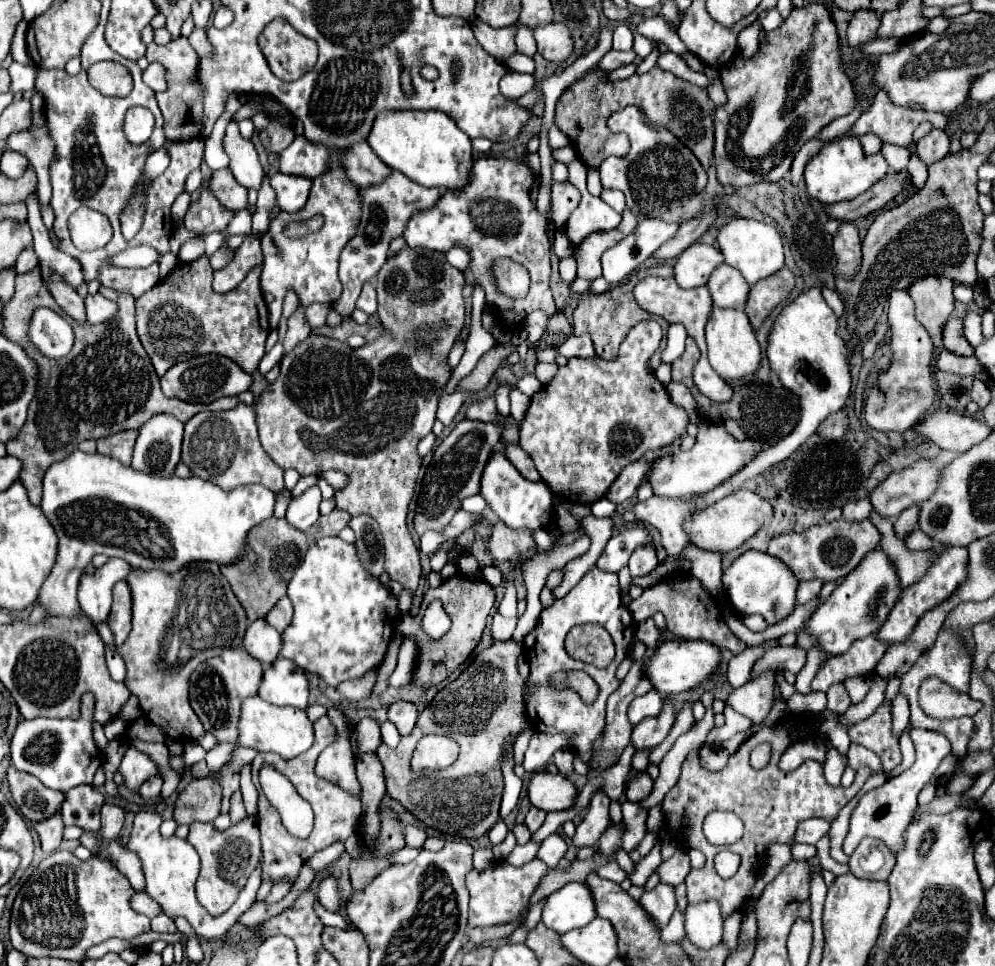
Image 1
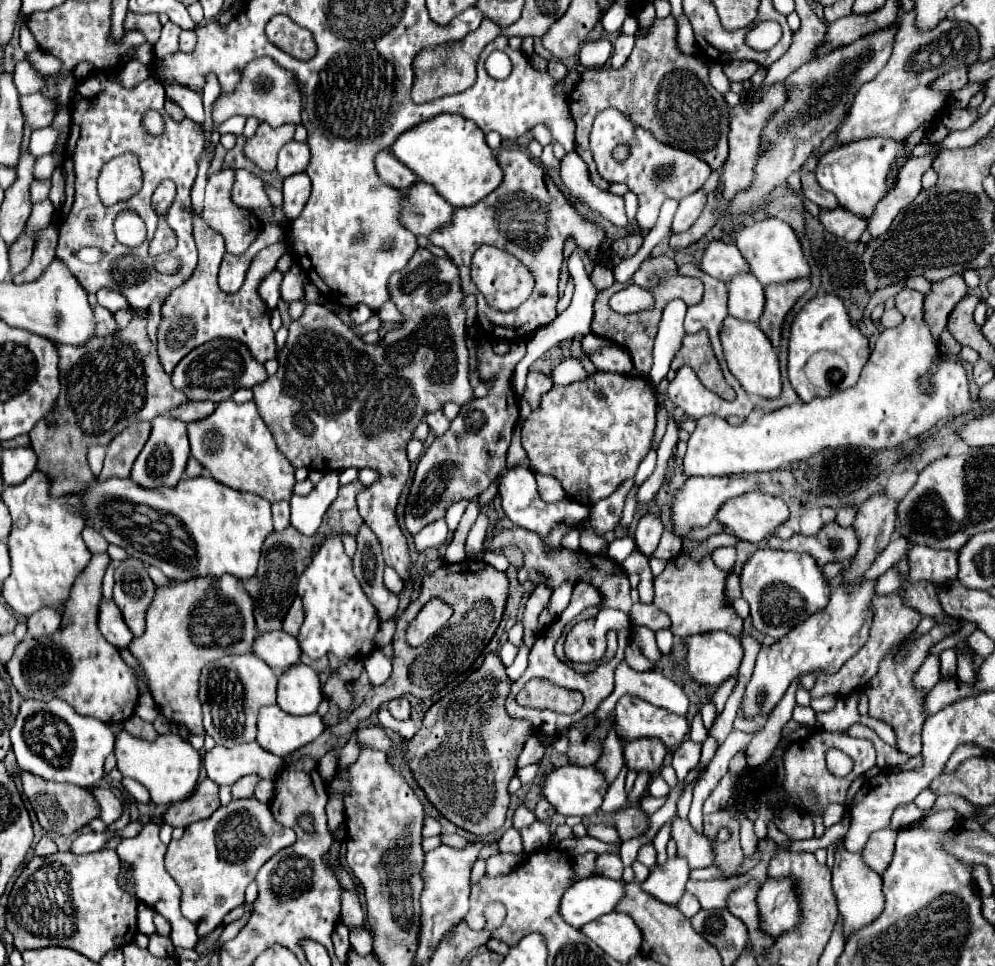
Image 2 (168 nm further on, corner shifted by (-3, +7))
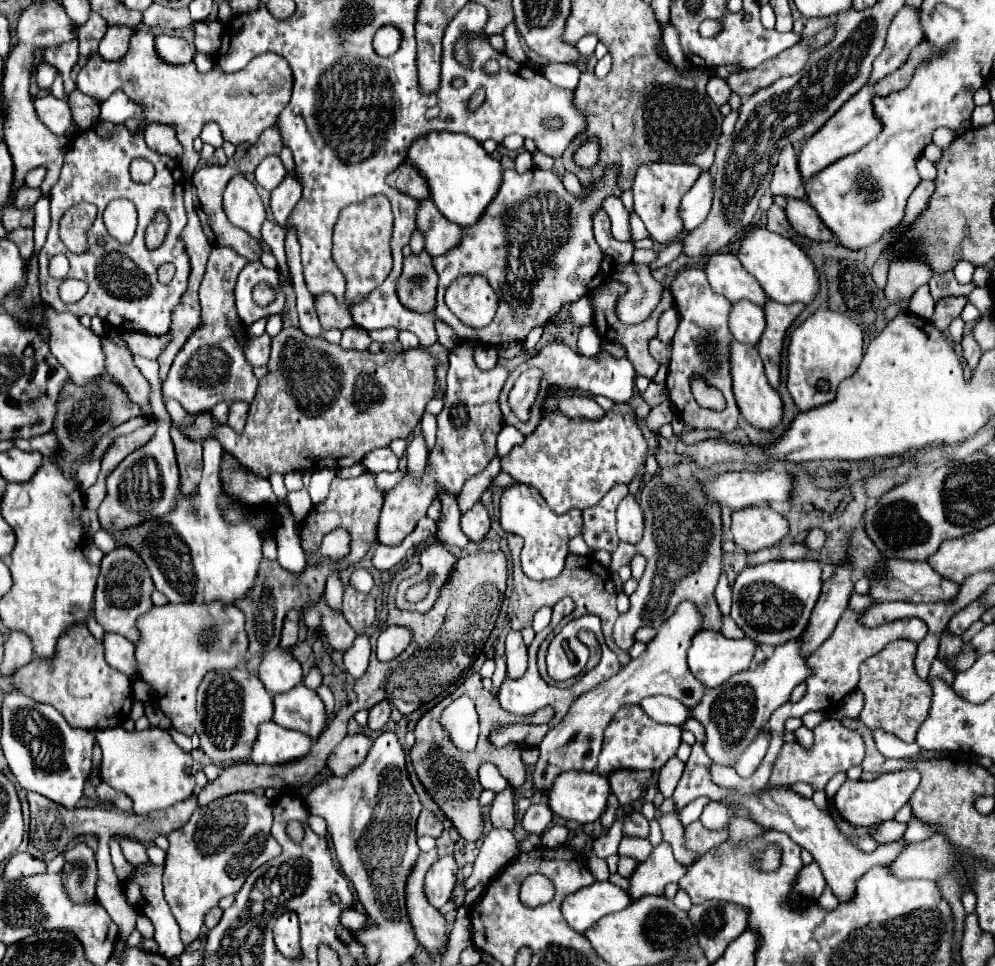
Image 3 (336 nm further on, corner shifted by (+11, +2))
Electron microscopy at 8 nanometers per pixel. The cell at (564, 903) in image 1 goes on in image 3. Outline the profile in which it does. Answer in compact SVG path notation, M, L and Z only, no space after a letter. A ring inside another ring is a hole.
M594 882L592 886L566 896L562 904L562 914L570 928L574 928L576 932L586 932L602 916L624 910L630 902L630 894L622 888L616 888L616 884Z

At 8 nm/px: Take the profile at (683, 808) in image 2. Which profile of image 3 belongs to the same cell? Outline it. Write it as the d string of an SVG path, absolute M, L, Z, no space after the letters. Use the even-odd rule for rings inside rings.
M676 756L670 758L670 760L662 766L662 770L660 770L660 774L658 774L658 788L660 788L660 792L662 792L664 798L670 798L670 796L672 796L672 792L674 792L678 780L680 780L680 776L682 776L682 772L684 772L684 764L682 764Z

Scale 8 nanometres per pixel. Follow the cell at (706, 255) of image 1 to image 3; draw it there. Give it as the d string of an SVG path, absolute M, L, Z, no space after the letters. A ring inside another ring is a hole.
M714 254L706 264L706 274L714 292L726 296L730 302L750 300L756 306L764 306L768 300L762 286L758 286L758 280L744 270L734 254Z

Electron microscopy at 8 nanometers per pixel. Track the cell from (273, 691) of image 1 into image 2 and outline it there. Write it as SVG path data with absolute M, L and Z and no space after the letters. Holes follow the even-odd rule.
M298 663L294 669L286 669L278 677L278 699L276 703L290 715L316 713L318 703L324 699L318 675L312 667Z

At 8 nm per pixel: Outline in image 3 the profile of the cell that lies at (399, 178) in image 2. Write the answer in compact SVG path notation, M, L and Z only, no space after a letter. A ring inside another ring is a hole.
M410 162L400 164L392 174L388 174L386 182L388 182L388 186L392 186L392 188L396 188L396 190L400 190L416 200L430 198L428 182L424 182L422 174Z

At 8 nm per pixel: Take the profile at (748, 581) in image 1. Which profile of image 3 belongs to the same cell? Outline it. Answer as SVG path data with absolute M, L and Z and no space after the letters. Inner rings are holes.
M802 558L794 562L774 560L768 564L746 568L738 574L732 586L732 612L734 622L744 634L760 644L780 646L800 638L804 632L810 612L822 590L822 566L818 560Z

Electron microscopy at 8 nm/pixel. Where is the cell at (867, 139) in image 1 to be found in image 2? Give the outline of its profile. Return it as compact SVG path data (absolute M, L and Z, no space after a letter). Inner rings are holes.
M914 11L902 13L892 57L872 81L858 89L852 109L838 131L836 145L866 137L886 137L894 141L908 139L922 123L936 119L948 103L948 93L938 93L932 83L954 67L976 63L978 49L978 33L964 21L944 19L934 29L922 31L914 27Z

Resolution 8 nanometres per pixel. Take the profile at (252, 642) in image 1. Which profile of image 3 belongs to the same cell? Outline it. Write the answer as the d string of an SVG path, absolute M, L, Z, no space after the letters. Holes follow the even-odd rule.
M282 648L266 650L262 654L264 662L260 664L258 678L262 680L270 694L288 692L302 682L302 666L292 654L284 652Z

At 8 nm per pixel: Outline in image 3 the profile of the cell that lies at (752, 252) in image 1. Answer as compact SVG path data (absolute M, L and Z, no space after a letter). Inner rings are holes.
M766 226L756 228L740 242L738 260L760 282L762 290L776 302L810 304L820 290L820 278L818 278L816 266L808 258L808 254L798 244L794 244L792 240L788 240L780 234L770 232Z

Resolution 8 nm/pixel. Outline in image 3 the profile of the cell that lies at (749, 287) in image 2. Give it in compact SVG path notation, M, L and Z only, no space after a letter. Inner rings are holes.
M736 302L732 304L730 314L730 330L738 342L756 346L762 338L766 326L764 310L752 302Z

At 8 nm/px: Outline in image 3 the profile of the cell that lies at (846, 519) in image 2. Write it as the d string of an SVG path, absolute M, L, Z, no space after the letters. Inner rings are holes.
M810 530L808 536L806 536L806 540L804 540L804 544L806 544L808 550L818 552L820 546L824 544L824 540L826 540L826 534L824 534L824 532L820 532L820 530Z

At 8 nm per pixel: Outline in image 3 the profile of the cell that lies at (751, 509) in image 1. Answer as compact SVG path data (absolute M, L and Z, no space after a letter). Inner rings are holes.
M754 506L732 514L732 538L744 552L758 552L788 538L788 522L770 506Z

